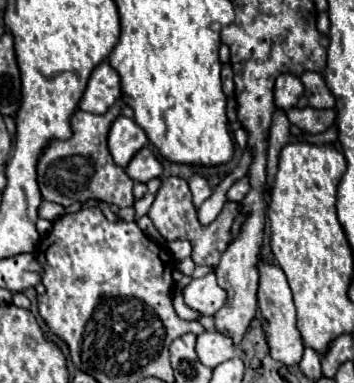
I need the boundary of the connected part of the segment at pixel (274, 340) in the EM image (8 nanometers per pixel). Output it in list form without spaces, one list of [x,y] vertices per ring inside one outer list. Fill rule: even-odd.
[[[265,261],[259,263],[259,307],[261,315],[267,319],[267,341],[271,349],[271,357],[285,363],[285,365],[297,365],[303,359],[303,337],[297,329],[297,319],[295,319],[295,305],[291,297],[291,289],[287,283],[287,277],[283,271],[275,265],[267,265]]]

